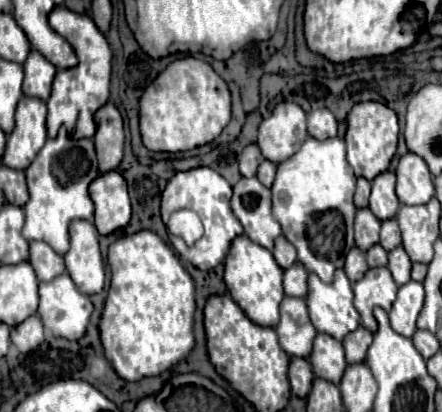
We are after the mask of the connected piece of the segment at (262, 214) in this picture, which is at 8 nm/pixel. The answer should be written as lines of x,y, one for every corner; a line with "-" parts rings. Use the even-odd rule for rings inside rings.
242,177
232,187
232,211
244,227
244,233
258,245
272,249
274,239
282,233
280,223
270,211
270,189
256,177

